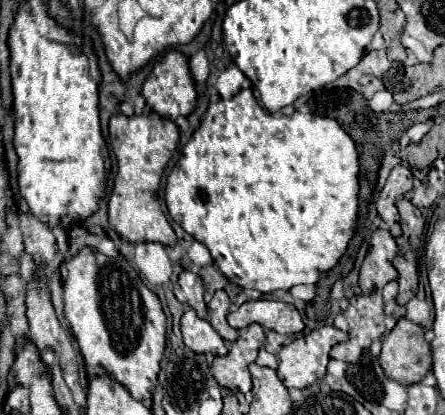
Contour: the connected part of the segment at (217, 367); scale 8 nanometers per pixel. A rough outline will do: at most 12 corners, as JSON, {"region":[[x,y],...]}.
{"region":[[261,325],[239,331],[226,357],[210,365],[232,393],[252,389],[248,365],[265,341]]}

